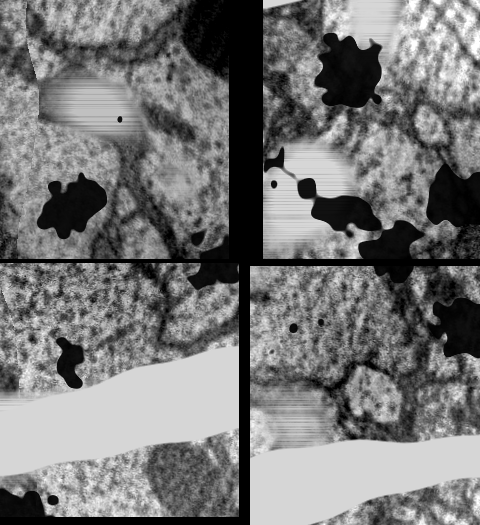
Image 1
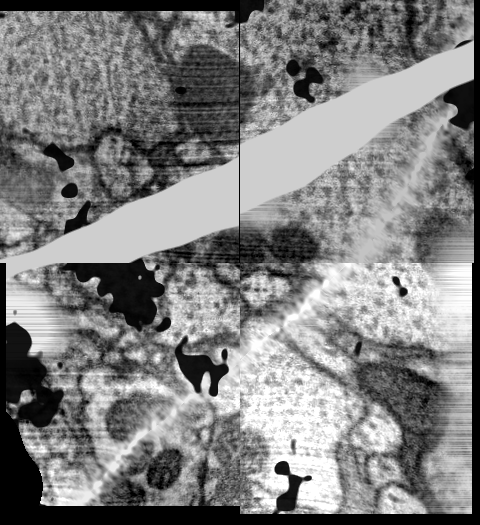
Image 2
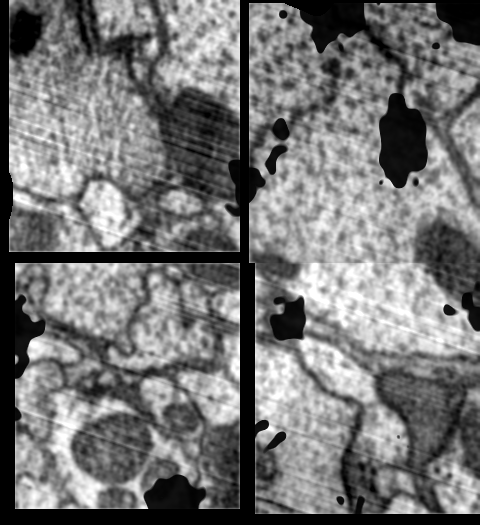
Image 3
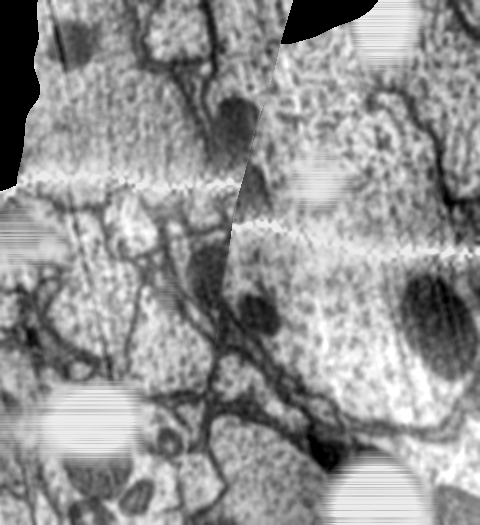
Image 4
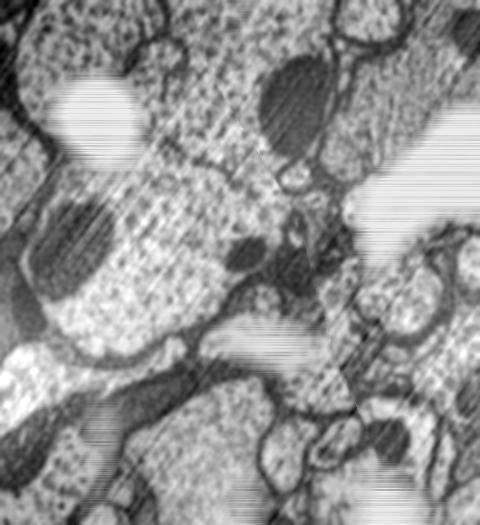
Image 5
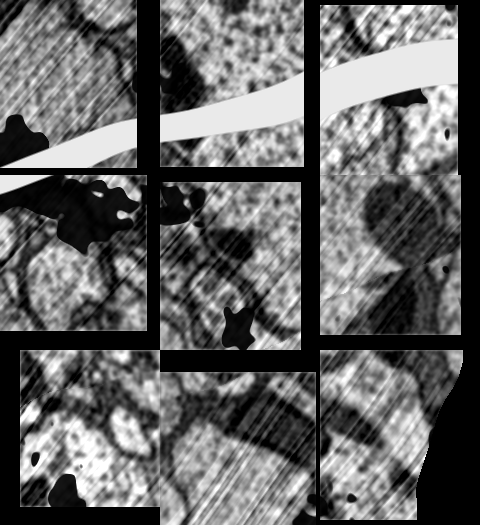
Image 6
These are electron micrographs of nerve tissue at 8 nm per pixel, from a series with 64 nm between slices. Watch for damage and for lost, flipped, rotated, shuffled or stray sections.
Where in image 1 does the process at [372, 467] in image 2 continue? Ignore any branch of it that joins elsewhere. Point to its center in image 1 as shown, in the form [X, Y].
[125, 202]

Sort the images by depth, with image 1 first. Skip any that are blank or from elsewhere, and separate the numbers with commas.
1, 6, 5, 4, 2, 3

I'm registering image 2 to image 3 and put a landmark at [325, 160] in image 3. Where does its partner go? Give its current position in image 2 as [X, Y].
[330, 89]

